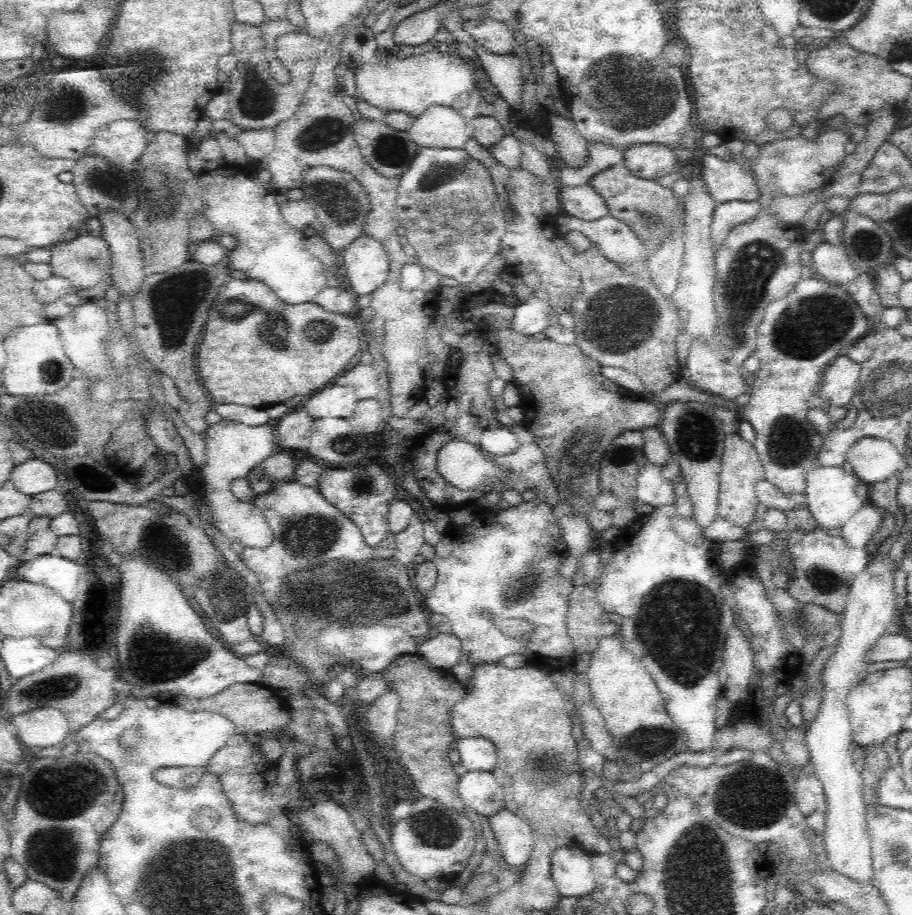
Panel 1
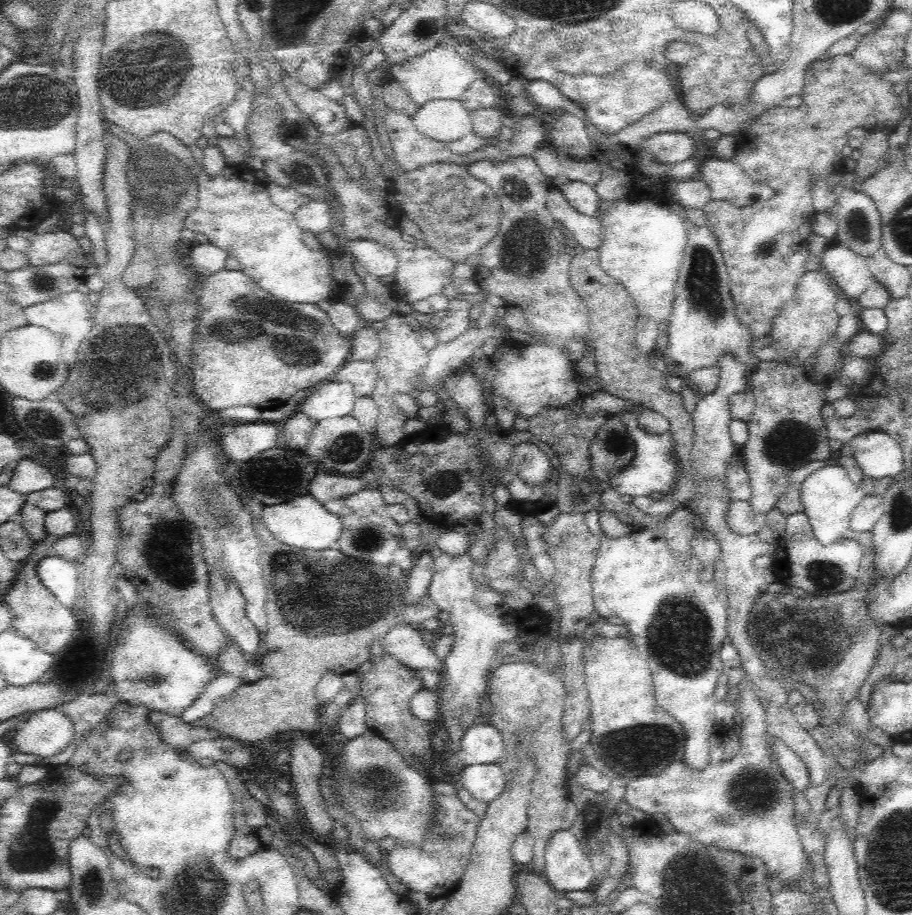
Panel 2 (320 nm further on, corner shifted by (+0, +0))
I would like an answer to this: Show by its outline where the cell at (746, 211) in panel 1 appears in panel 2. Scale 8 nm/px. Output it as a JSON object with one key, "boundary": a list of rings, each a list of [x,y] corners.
{"boundary":[[[687,223],[688,242],[679,266],[673,311],[665,324],[668,342],[662,354],[665,361],[676,368],[668,374],[688,377],[696,369],[717,368],[717,362],[725,354],[742,359],[752,370],[756,364],[754,352],[750,350],[754,338],[749,328],[742,326],[742,322],[736,318],[736,306],[730,296],[728,268],[724,266],[718,239],[708,224],[697,226]]]}

